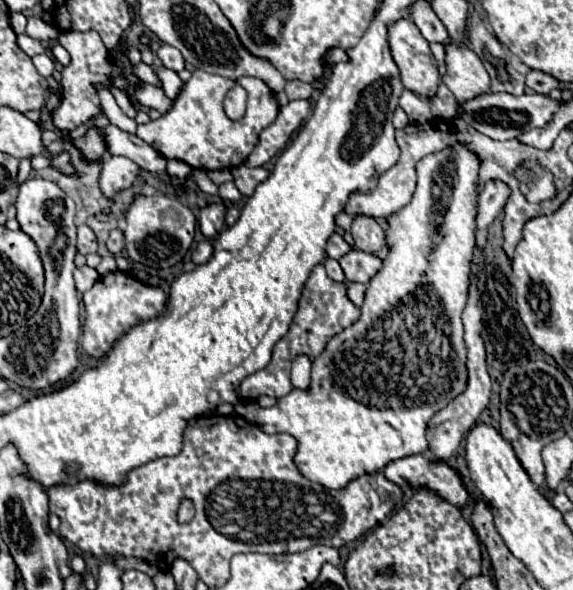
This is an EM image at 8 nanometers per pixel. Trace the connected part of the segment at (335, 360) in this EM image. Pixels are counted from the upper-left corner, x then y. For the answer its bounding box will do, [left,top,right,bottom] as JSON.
[234,146,478,490]

